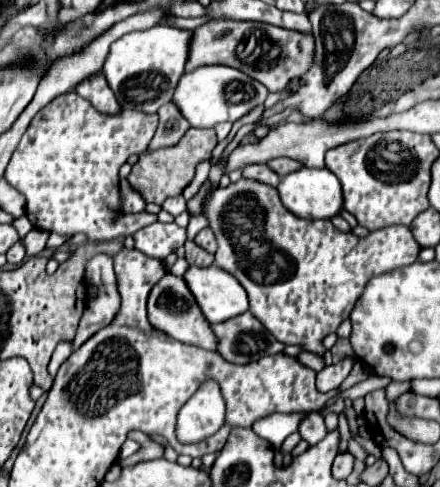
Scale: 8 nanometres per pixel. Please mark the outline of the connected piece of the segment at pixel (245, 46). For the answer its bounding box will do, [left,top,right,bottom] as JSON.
[187,21,315,93]

